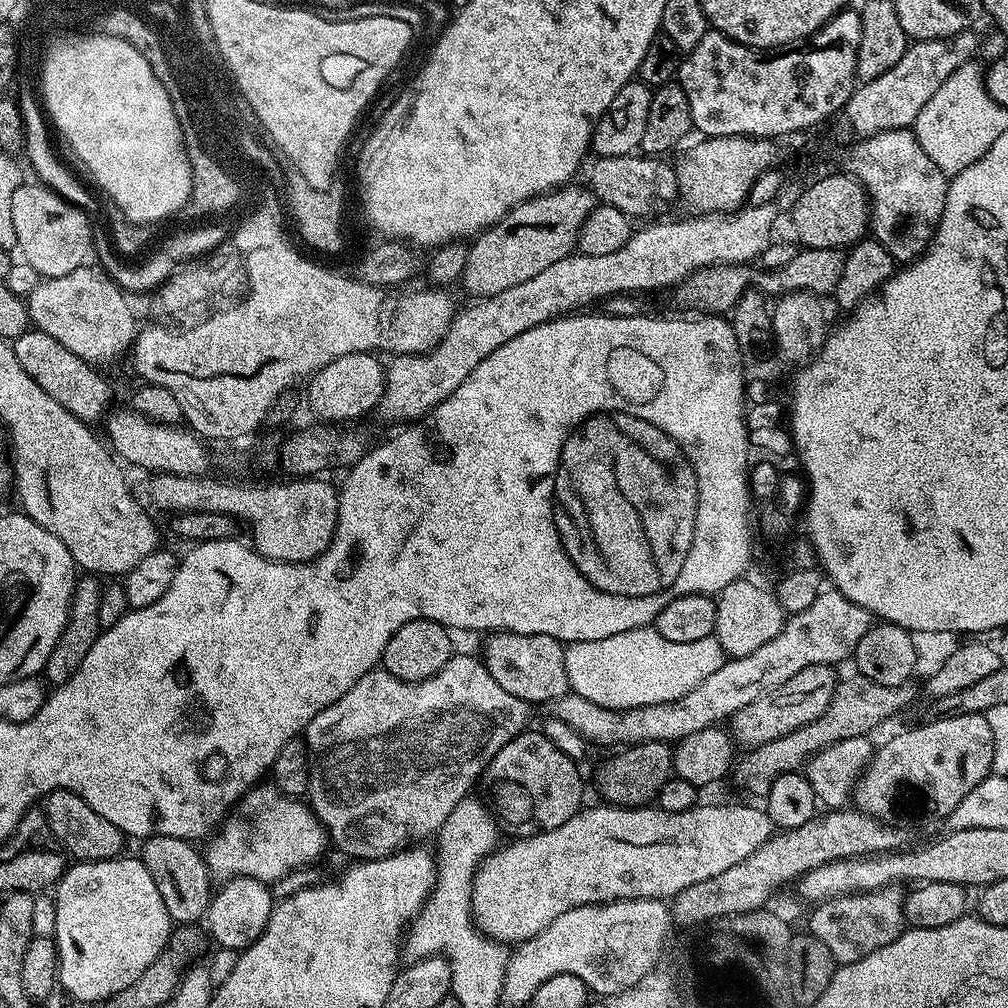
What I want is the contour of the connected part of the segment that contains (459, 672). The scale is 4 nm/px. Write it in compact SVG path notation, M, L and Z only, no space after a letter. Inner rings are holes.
M454 654L446 662L446 666L442 666L442 670L438 670L438 674L434 674L425 680L419 680L413 684L408 684L404 680L394 678L383 670L373 670L367 672L362 678L358 678L358 682L354 682L354 686L350 686L350 690L346 690L346 694L342 694L342 698L338 698L338 702L334 702L330 706L326 706L326 710L322 710L322 714L318 714L308 724L302 733L302 743L308 750L308 794L306 803L312 809L312 813L320 819L320 824L324 827L324 831L328 834L328 839L344 856L353 856L353 861L363 862L366 860L381 860L384 856L390 856L394 852L399 852L411 845L413 842L420 842L423 836L431 837L440 831L442 822L446 822L446 818L450 818L450 810L454 810L454 806L458 806L458 802L462 802L462 798L469 795L473 791L472 787L476 784L476 779L485 775L487 766L494 758L494 754L498 754L498 750L502 750L502 746L506 746L506 742L514 739L519 732L525 731L528 720L529 705L519 700L512 694L508 694L506 690L502 690L498 682L491 677L490 670L484 665L483 659L472 656L460 656Z

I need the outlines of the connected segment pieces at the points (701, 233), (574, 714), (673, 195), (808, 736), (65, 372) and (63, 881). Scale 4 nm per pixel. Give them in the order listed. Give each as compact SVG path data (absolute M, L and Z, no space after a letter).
M778 202L766 203L763 206L745 205L737 209L735 212L726 213L701 213L693 216L686 216L684 220L676 220L673 224L652 224L649 228L637 227L633 231L632 236L626 242L626 246L622 246L622 250L613 250L610 254L594 254L593 256L585 256L583 254L573 254L562 258L558 262L554 262L554 266L546 266L546 270L542 270L542 274L534 274L534 278L530 278L530 282L522 282L522 286L513 286L510 290L502 290L502 294L494 294L487 298L477 299L472 302L469 308L464 307L457 311L456 317L453 318L451 326L446 330L446 334L442 338L442 342L438 342L438 346L430 352L424 353L422 356L398 356L393 355L391 357L392 365L387 365L384 374L384 393L380 398L378 405L378 413L384 420L404 420L400 422L415 422L422 416L427 416L432 409L438 407L444 399L454 394L454 390L458 390L458 386L462 386L462 382L466 382L466 378L470 378L470 374L474 370L474 366L478 366L478 362L482 362L482 358L490 358L494 354L494 350L498 350L498 346L506 346L506 342L510 342L510 338L518 338L518 334L522 334L526 330L530 330L534 326L539 324L545 324L548 320L555 320L558 316L566 316L569 314L579 313L587 304L594 304L602 302L610 296L623 295L623 294L649 294L655 288L668 288L680 284L688 276L692 276L693 273L699 272L704 268L712 268L714 265L724 264L748 264L755 261L764 249L771 243L772 237L770 234L772 228L780 214L781 205Z
M830 588L821 591L809 609L793 613L770 642L751 654L725 659L724 664L710 674L709 678L703 679L689 694L672 703L656 703L650 707L620 711L596 706L581 695L569 692L549 703L549 715L582 734L584 740L591 745L631 746L644 744L646 741L676 744L690 734L731 719L743 706L756 702L767 693L773 693L807 666L836 666L847 657L849 659L873 622L868 611Z
M633 154L597 157L594 162L588 181L592 192L601 203L622 210L629 218L660 212L666 205L676 202L679 197L675 167L666 163L665 159Z
M859 674L853 677L853 680L841 679L837 683L834 698L830 698L830 706L826 706L826 710L822 710L822 714L818 714L814 722L798 730L790 730L790 734L782 734L782 738L774 738L774 742L766 742L743 753L744 761L741 764L739 761L734 776L740 779L741 786L750 795L767 797L770 786L782 774L800 772L809 758L834 742L872 734L879 724L884 724L891 716L898 715L916 696L915 683L912 682L902 686L882 686Z
M35 330L24 332L11 341L11 346L18 362L22 362L22 370L26 370L26 374L30 374L30 378L34 378L34 382L38 382L38 386L42 386L42 390L54 398L54 402L62 402L62 406L66 406L66 410L70 410L70 414L79 420L100 422L105 419L112 392L108 389L107 382L96 373L99 371L88 361L78 358L78 354L70 354L70 350L66 350L62 342L54 342L50 334Z
M121 854L109 860L81 860L65 867L54 888L56 901L56 949L58 950L58 966L60 967L59 987L68 993L80 1006L90 1002L102 1002L110 998L110 994L118 994L118 990L126 990L126 986L146 971L146 966L162 954L174 931L174 922L166 910L166 902L162 902L162 894L158 894L158 886L154 886L154 878L150 878L150 870L135 855Z

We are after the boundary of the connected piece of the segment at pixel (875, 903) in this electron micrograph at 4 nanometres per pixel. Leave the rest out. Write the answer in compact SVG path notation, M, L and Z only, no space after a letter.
M889 886L824 900L811 909L807 935L818 938L837 965L853 964L866 958L866 954L874 954L874 950L882 950L882 946L894 942L904 932L904 898L905 893L899 887Z

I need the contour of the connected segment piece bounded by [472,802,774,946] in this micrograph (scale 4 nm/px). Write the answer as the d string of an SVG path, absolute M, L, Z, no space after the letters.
M697 803L696 807L681 812L662 810L658 806L641 806L639 808L617 808L615 806L599 806L600 808L581 807L580 811L562 826L549 832L536 832L533 836L521 836L513 839L513 844L497 847L476 868L476 876L472 880L472 918L483 936L488 936L496 943L505 946L525 944L530 938L542 934L554 922L554 918L566 914L566 910L574 910L578 906L591 904L609 904L615 900L663 900L671 901L682 890L694 886L698 882L706 882L706 878L714 878L722 874L722 870L730 870L730 866L738 866L742 858L750 858L758 846L774 835L774 825L763 807L755 808L752 804L704 804Z

